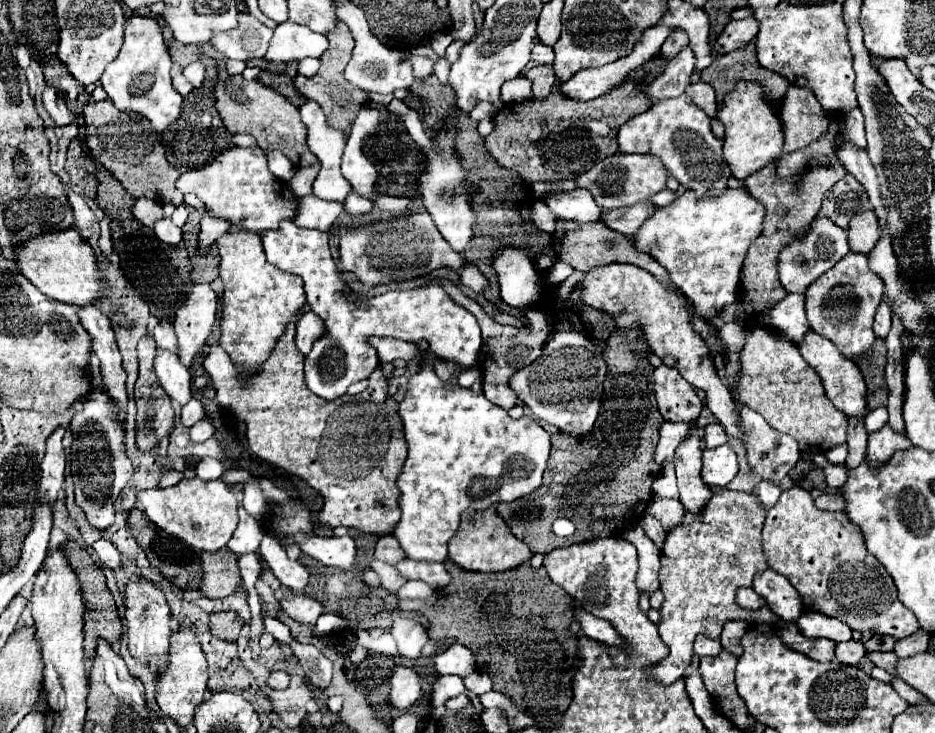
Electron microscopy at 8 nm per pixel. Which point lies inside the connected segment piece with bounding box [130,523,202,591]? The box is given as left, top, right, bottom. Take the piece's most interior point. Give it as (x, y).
(176, 561)

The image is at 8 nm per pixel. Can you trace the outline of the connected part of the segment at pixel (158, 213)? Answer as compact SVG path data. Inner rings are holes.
M136 199L134 207L132 207L132 213L134 213L134 217L136 217L142 225L146 225L146 227L150 227L150 229L154 227L154 223L156 223L158 219L164 217L162 205L156 203L156 201L152 201L152 199Z

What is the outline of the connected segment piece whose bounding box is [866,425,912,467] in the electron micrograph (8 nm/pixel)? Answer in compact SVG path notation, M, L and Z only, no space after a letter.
M884 425L880 431L868 435L868 451L866 459L872 467L882 467L896 451L908 449L912 443L906 435L894 435L888 425Z

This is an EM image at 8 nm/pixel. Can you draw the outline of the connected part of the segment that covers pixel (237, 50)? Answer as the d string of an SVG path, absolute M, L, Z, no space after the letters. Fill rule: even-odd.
M242 13L238 19L238 27L234 31L226 31L222 35L214 35L210 41L216 51L226 55L228 59L236 61L250 61L262 59L268 43L270 43L272 29L262 25L250 13Z

